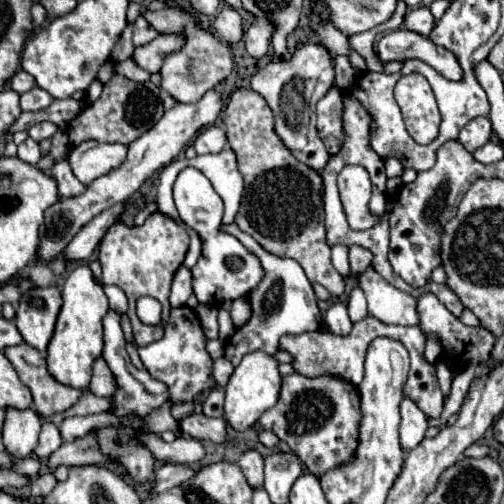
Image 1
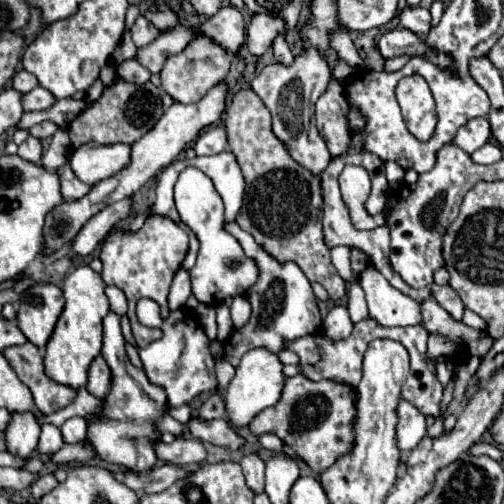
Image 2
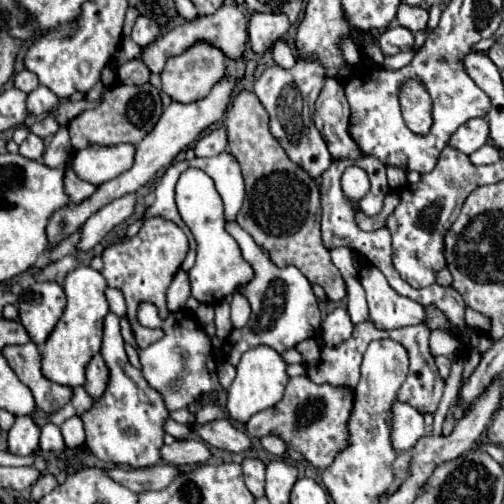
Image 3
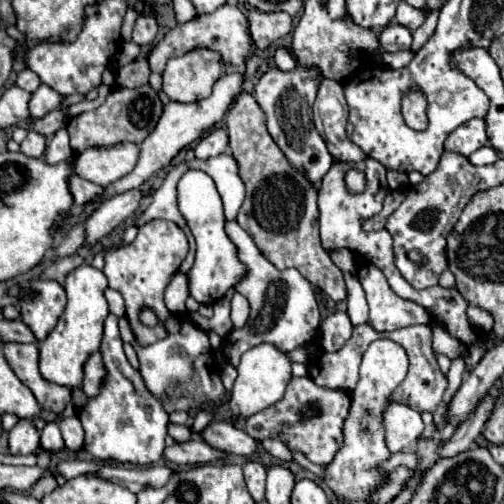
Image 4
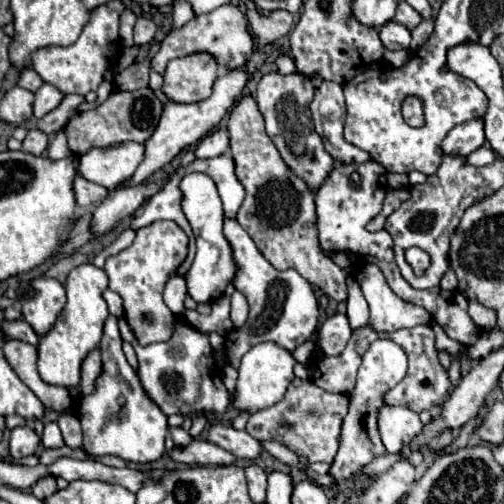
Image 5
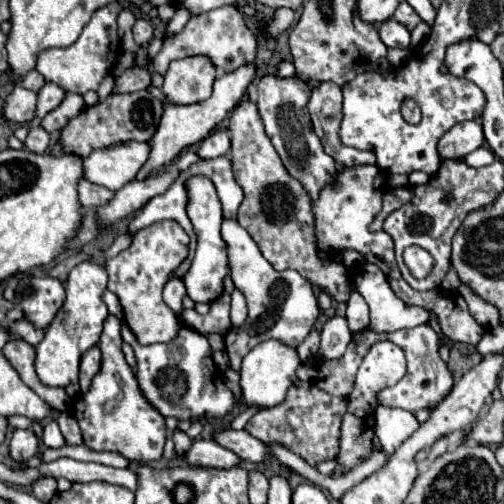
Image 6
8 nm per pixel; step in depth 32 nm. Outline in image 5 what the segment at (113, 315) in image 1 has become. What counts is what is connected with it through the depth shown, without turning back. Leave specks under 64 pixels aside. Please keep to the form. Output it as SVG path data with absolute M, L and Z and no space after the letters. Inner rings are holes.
M109 315L103 328L102 378L96 380L96 392L88 400L80 400L76 416L84 430L84 450L92 456L118 456L132 464L150 464L164 456L164 438L168 434L168 416L160 406L146 394L138 372L132 370L124 352L118 326L118 318Z

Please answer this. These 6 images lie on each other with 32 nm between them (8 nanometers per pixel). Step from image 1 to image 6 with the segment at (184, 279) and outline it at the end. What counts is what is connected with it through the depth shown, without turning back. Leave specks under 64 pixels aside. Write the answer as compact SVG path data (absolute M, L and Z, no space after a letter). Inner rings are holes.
M172 276L166 286L164 286L164 302L168 304L168 308L172 308L176 314L180 314L182 308L182 298L186 296L186 286L182 282L182 278Z

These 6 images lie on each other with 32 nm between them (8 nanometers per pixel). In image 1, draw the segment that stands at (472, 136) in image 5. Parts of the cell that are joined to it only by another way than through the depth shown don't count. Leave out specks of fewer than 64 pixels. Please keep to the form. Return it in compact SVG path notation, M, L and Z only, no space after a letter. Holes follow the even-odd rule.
M480 116L480 118L470 120L462 128L462 132L458 136L458 142L464 148L468 148L468 152L474 152L480 146L484 146L486 142L490 142L490 138L492 138L492 124L490 124L490 120L486 116Z

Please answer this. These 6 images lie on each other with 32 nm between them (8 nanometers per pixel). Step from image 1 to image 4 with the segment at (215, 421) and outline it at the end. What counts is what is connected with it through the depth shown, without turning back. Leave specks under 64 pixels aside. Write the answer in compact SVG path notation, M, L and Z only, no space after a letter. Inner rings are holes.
M214 420L210 422L200 436L214 448L224 450L228 454L240 454L240 456L250 456L256 450L256 440L250 438L244 430L238 430L234 424L224 422L224 420Z

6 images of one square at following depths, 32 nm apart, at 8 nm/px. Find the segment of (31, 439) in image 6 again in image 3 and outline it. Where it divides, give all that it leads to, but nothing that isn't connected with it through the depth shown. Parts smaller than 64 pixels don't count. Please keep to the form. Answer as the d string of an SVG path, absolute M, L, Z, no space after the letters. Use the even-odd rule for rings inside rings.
M16 416L12 428L8 430L8 450L18 456L34 454L38 448L40 428L32 416Z

